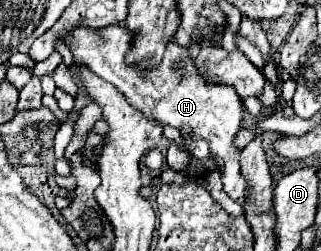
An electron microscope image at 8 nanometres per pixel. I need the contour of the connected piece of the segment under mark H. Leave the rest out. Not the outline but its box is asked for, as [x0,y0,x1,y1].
[65,26,247,204]

